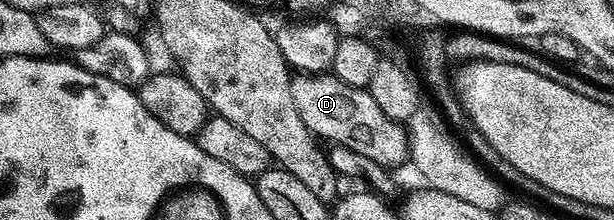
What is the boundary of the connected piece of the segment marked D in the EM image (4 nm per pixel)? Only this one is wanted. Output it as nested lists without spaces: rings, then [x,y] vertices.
[[[299,73],[291,80],[291,92],[301,121],[305,121],[307,128],[320,140],[328,139],[328,144],[353,149],[353,153],[362,153],[369,161],[377,161],[377,165],[388,169],[395,169],[402,159],[408,158],[409,135],[404,124],[385,117],[377,101],[373,101],[370,90],[345,85],[345,81],[331,73]]]

